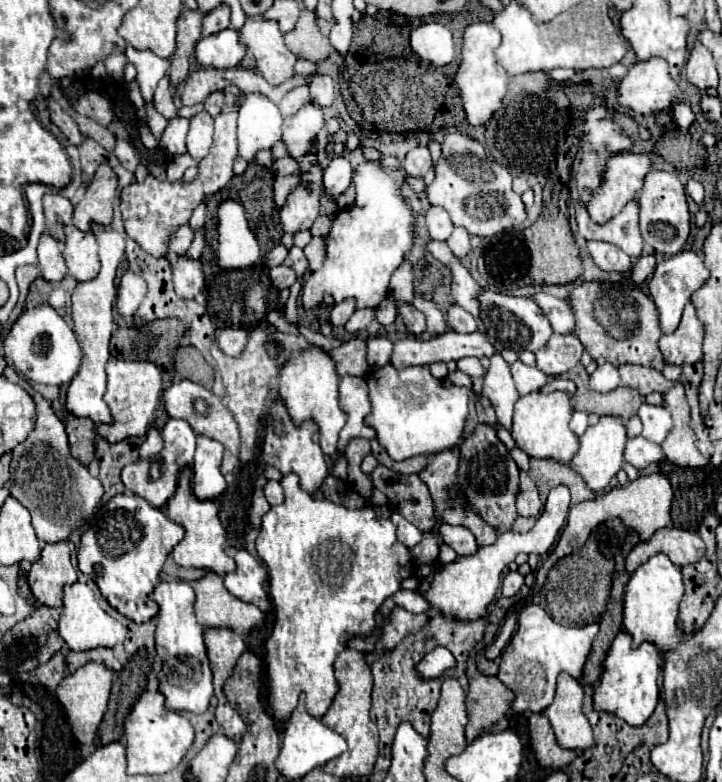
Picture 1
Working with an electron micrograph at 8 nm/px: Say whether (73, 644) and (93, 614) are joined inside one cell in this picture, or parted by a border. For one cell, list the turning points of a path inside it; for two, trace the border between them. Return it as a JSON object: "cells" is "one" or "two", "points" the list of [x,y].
{"cells":"one","points":[[85,627]]}

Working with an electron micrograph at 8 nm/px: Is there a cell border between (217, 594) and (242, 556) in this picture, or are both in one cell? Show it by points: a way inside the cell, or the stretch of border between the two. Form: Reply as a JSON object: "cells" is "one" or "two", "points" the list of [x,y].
{"cells":"two","points":[[223,577],[224,584],[230,594],[242,599],[242,602],[258,606],[265,613]]}

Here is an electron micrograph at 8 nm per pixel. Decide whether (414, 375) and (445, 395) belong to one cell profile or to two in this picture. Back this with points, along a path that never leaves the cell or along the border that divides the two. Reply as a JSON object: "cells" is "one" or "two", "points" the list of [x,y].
{"cells":"one","points":[[430,388]]}

